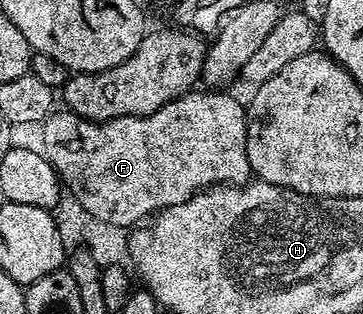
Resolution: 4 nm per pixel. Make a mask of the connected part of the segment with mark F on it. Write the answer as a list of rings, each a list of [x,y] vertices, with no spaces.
[[[191,91],[183,97],[177,97],[174,101],[169,101],[160,111],[152,115],[143,117],[117,117],[111,121],[89,121],[83,117],[78,117],[72,112],[58,111],[51,112],[41,126],[42,145],[44,156],[50,162],[52,168],[58,172],[61,177],[63,186],[83,205],[84,209],[91,213],[96,219],[102,220],[103,223],[112,223],[116,227],[122,227],[129,230],[139,223],[145,222],[162,210],[172,207],[176,203],[184,203],[193,193],[200,193],[204,189],[210,188],[211,185],[240,185],[243,186],[251,180],[250,164],[248,163],[248,151],[246,150],[246,110],[247,106],[242,105],[234,97],[229,97],[226,91],[202,91],[198,93]]]

